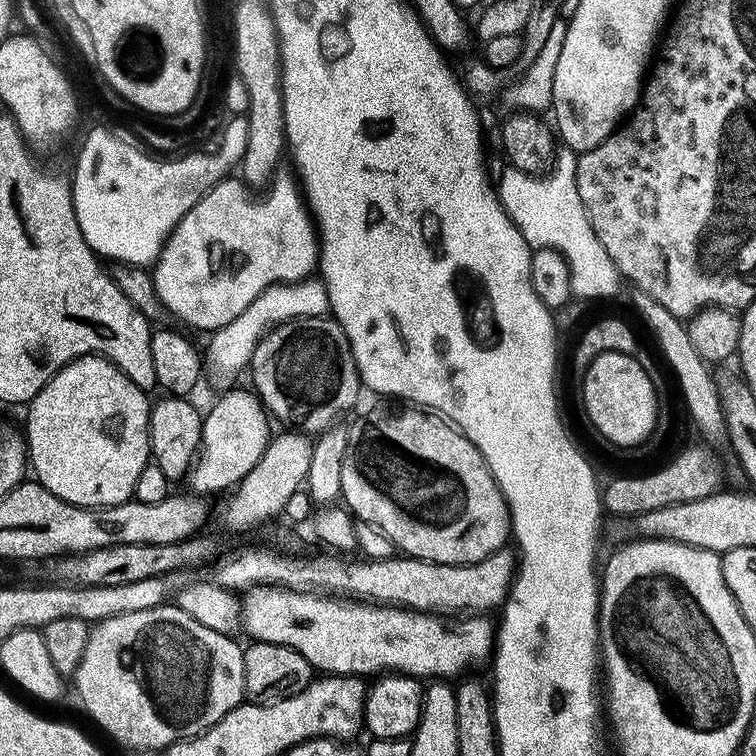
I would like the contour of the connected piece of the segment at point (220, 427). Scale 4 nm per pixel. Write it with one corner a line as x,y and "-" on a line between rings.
240,386
225,391
224,396
209,412
203,413
202,438
200,450
190,469
191,491
196,494
209,494
208,492
224,492
232,490
246,478
246,474
258,465
266,450
270,431
268,432
269,413
261,404
256,392
247,390
243,392

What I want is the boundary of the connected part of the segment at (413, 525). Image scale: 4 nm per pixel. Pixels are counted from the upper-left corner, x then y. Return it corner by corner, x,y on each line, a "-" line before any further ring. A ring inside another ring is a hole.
404,406
401,412
383,412
376,408
369,414
368,420
360,420
353,423
346,442
345,457
342,458
341,488
340,496
349,512
356,520
361,520
367,524
373,524
382,535
396,545
403,555
413,556
416,560
429,560
435,564
473,564
482,562
490,554
501,551
505,547
504,543
510,540
510,521
508,518
508,503
504,501
496,479
492,477
492,472
486,466
478,446
470,442
460,432
460,429
449,424
443,416
433,414
419,406

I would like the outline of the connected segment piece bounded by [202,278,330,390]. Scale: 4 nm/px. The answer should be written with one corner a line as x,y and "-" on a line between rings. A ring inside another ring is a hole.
319,278
297,280
295,284
275,284
262,290
262,294
258,294
258,298
254,298
254,302
250,302
250,306
246,306
246,310
234,318
234,322
215,329
209,335
212,337
208,340
208,350
202,354
203,379
208,379
219,390
231,389
239,381
236,379
249,371
255,347
276,325
311,316
326,316
329,312
326,286

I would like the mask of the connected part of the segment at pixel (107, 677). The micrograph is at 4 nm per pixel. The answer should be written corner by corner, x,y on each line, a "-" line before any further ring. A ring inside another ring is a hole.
165,602
159,604
157,608
147,608
146,610
134,610
130,614
118,614
105,620
93,623
88,633
86,650
82,654
82,662
78,662
74,673
76,680
76,692
80,695
80,700
84,703
84,708
88,711
88,716
105,732
108,736
113,736
120,744
132,748
136,752
156,751
160,752
176,744
180,740
191,740
194,736
202,735
207,728
214,726
230,710
234,710
239,704
245,703
244,694
244,648
236,645
235,639
226,633
219,633
201,622
195,621
190,614
180,608
175,603

